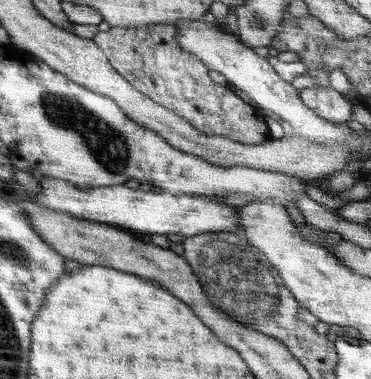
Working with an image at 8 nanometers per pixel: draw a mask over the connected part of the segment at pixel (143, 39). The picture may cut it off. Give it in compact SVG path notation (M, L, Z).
M161 22L129 28L111 26L109 31L98 32L92 40L103 51L113 70L124 77L134 89L148 96L157 105L184 117L200 132L208 136L228 137L245 145L259 145L273 139L269 134L263 112L260 112L255 106L245 104L245 101L233 94L229 87L211 80L209 74L207 74L209 73L207 66L193 54L181 50L181 47L177 44L177 30L175 30L174 24Z

